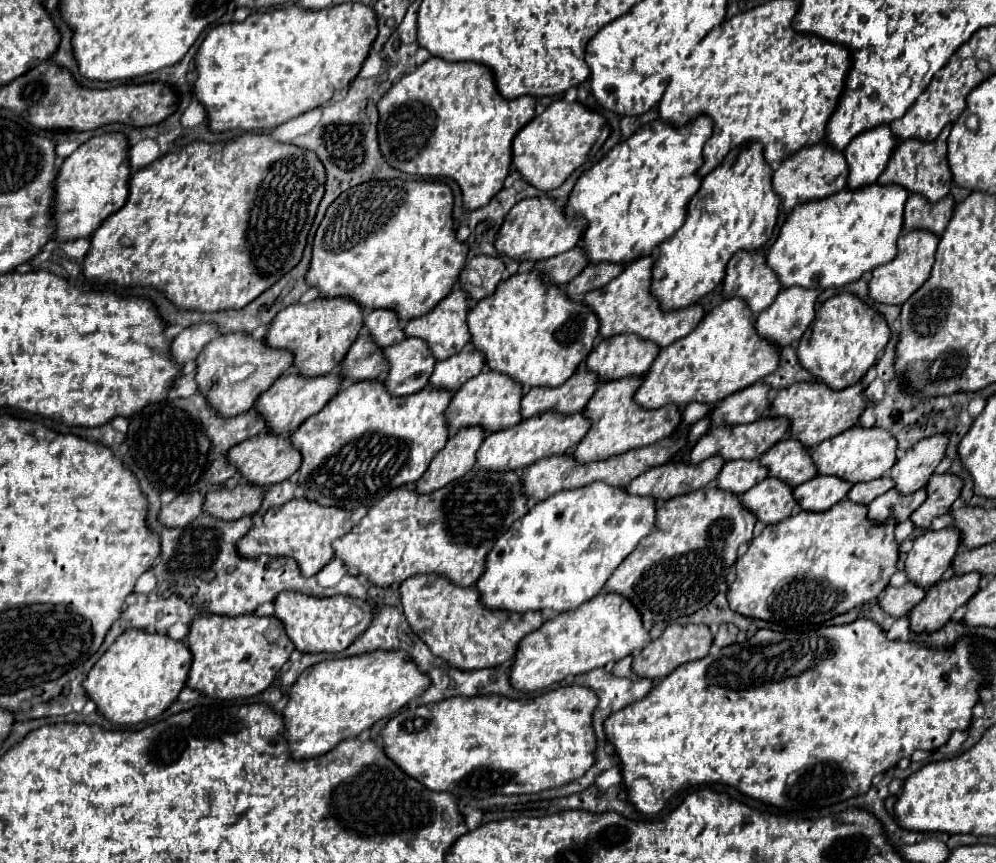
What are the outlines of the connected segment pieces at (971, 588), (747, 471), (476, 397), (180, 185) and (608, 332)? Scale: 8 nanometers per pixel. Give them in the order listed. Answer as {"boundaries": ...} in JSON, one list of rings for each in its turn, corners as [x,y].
{"boundaries":[[[[979,574],[951,576],[927,590],[925,598],[909,612],[909,630],[913,634],[931,634],[949,622],[951,614],[963,606],[979,588]]],[[[759,460],[725,462],[721,472],[717,474],[717,488],[739,496],[765,478],[767,478],[767,470],[759,464]]],[[[483,370],[479,376],[465,382],[453,394],[449,410],[445,412],[445,420],[449,424],[449,430],[481,426],[485,434],[489,434],[505,428],[513,428],[515,424],[521,422],[521,414],[519,414],[521,396],[523,396],[521,386],[513,386],[513,382],[509,382],[509,378],[501,378],[501,374],[489,374],[487,370]]],[[[243,134],[235,140],[221,142],[221,144],[205,144],[205,142],[193,142],[185,146],[181,152],[159,156],[151,166],[137,170],[131,174],[129,180],[129,198],[121,210],[111,214],[91,236],[91,248],[83,260],[83,276],[87,282],[95,284],[117,284],[117,286],[153,286],[159,292],[165,292],[165,298],[181,308],[181,310],[199,310],[199,312],[217,312],[217,310],[229,310],[229,308],[243,308],[251,300],[255,300],[259,294],[263,294],[269,286],[273,286],[285,272],[289,272],[301,258],[305,248],[305,238],[311,228],[313,214],[321,202],[325,184],[325,172],[317,156],[309,150],[297,148],[293,144],[281,144],[275,142],[269,134]]],[[[653,256],[643,258],[641,262],[633,262],[633,266],[627,266],[613,282],[605,284],[599,290],[593,290],[591,294],[585,294],[581,302],[597,314],[601,338],[613,338],[619,334],[635,334],[643,340],[651,340],[659,348],[665,348],[685,338],[699,324],[699,320],[703,318],[701,306],[691,306],[689,310],[677,310],[673,314],[661,314],[657,302],[649,294],[651,266],[653,266]]]]}

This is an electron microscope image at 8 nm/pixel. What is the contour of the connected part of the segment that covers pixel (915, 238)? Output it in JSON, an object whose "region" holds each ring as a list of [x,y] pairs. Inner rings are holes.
{"region":[[[917,230],[917,234],[903,234],[897,242],[897,256],[873,270],[873,278],[869,282],[869,298],[879,304],[901,306],[929,278],[937,244],[939,238],[935,234],[921,234],[921,230]]]}

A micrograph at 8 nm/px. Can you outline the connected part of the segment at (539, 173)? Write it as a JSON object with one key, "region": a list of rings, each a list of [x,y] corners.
{"region":[[[555,100],[547,110],[525,124],[513,140],[513,168],[525,182],[541,192],[559,188],[573,170],[593,160],[609,136],[609,124],[597,112],[587,110],[579,102]]]}

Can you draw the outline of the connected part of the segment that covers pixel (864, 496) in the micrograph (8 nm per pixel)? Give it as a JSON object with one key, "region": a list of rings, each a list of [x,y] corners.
{"region":[[[877,478],[877,480],[871,480],[871,482],[857,482],[857,484],[853,484],[853,488],[849,490],[847,500],[855,502],[855,504],[867,506],[867,504],[873,502],[877,496],[885,494],[885,492],[891,490],[891,488],[893,488],[891,478]]]}

